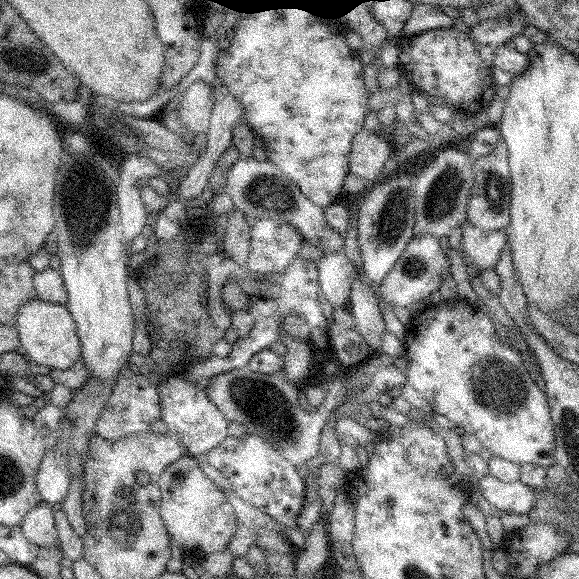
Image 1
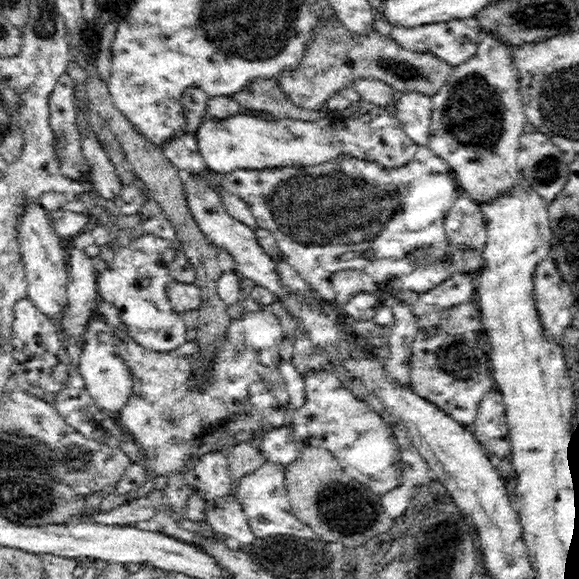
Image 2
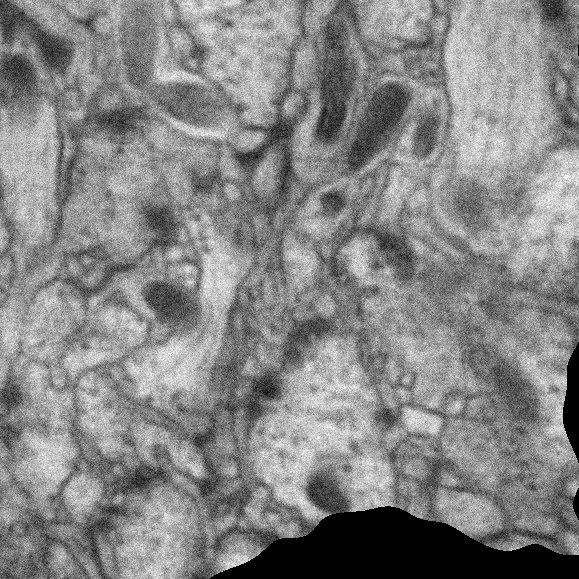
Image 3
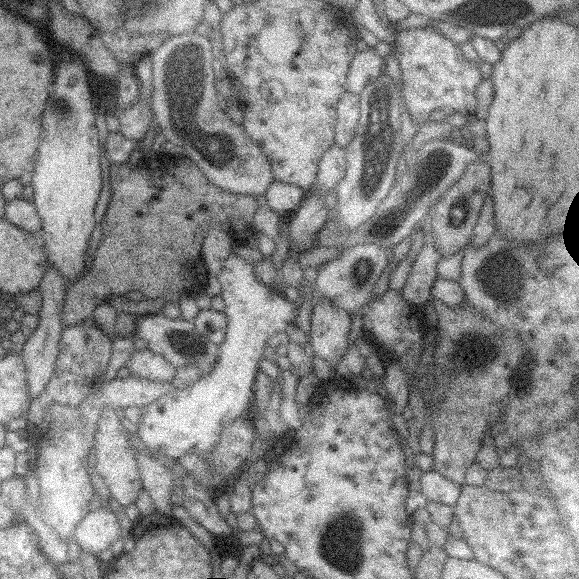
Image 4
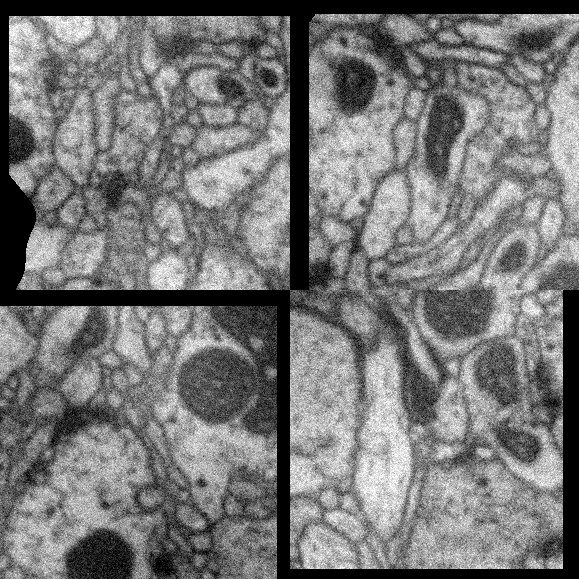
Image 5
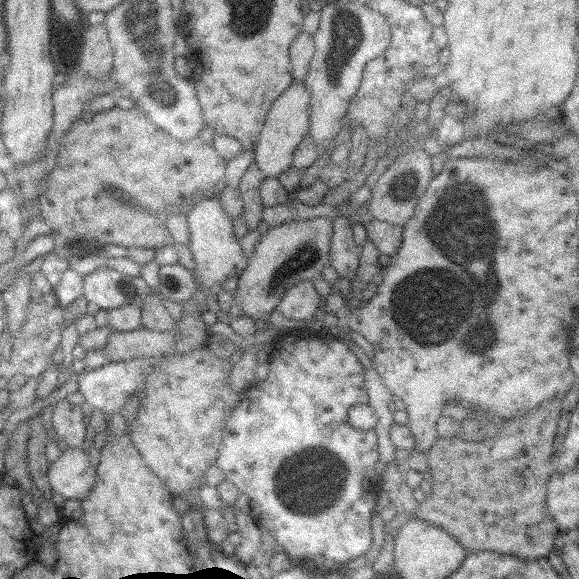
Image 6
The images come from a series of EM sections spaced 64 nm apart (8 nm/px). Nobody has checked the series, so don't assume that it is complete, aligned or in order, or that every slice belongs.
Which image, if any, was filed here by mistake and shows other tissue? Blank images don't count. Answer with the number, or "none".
2

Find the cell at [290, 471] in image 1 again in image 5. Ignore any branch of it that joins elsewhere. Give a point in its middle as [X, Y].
[2, 346]

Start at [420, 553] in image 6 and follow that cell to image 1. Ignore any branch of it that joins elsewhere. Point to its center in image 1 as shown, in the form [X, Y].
[573, 578]

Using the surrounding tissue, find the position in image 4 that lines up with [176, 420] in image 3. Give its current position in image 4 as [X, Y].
[193, 471]

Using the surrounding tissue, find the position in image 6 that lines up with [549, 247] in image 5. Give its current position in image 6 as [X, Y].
[444, 170]

